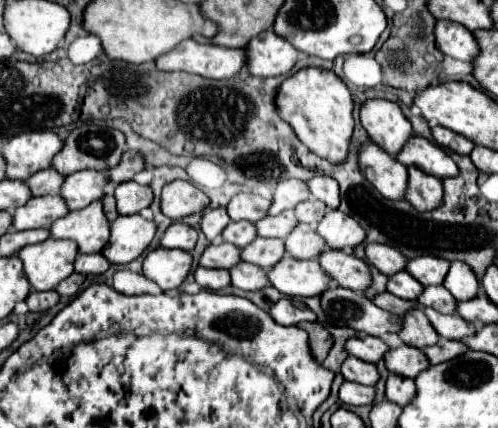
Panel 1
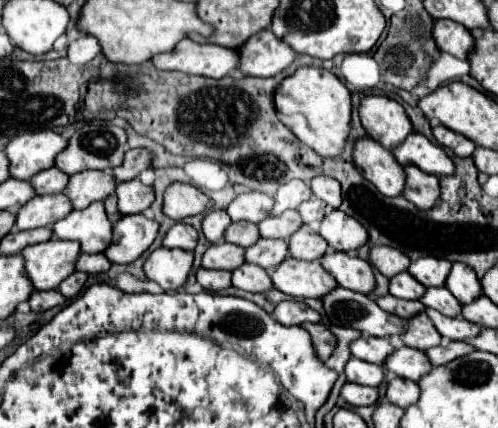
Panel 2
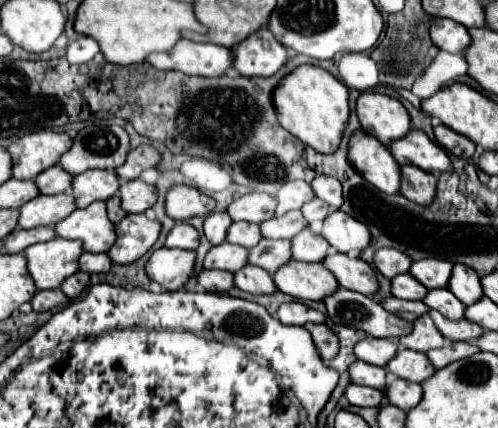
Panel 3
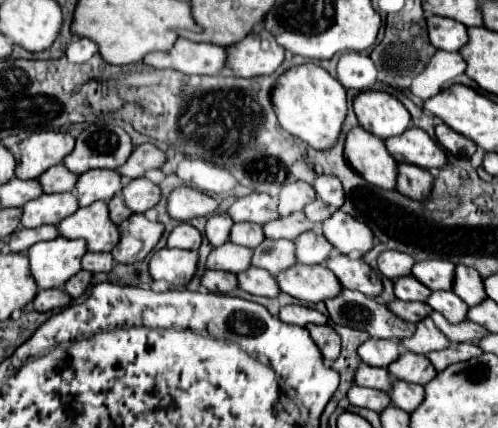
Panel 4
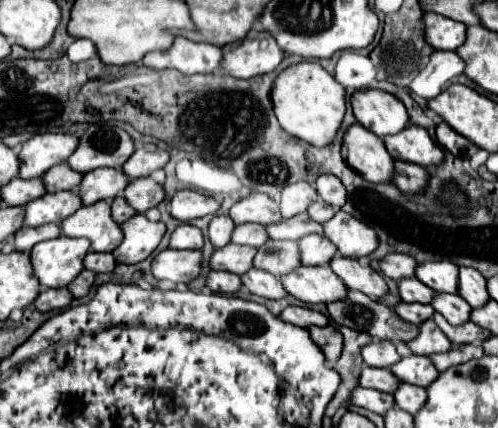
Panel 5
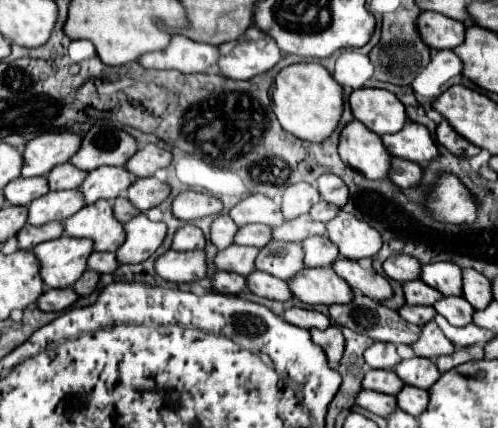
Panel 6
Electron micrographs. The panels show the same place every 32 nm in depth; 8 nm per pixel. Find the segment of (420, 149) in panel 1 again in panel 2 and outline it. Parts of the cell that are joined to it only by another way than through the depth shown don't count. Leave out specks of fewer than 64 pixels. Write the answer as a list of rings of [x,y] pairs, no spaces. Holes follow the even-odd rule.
[[[410,132],[410,136],[406,136],[406,140],[402,140],[402,144],[396,146],[394,158],[402,166],[414,164],[414,166],[422,168],[424,172],[436,174],[436,176],[454,172],[454,164],[450,160],[450,156],[446,154],[446,150],[442,146],[430,142],[420,132]]]

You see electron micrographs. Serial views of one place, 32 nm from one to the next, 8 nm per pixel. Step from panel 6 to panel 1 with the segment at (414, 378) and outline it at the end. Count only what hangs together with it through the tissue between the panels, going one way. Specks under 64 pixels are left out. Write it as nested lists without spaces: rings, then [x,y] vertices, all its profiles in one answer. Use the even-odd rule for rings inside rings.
[[[402,344],[400,348],[394,348],[388,352],[388,356],[384,358],[386,368],[390,374],[398,374],[404,378],[416,378],[422,370],[430,368],[428,358],[424,356],[422,350],[416,350],[412,346]]]

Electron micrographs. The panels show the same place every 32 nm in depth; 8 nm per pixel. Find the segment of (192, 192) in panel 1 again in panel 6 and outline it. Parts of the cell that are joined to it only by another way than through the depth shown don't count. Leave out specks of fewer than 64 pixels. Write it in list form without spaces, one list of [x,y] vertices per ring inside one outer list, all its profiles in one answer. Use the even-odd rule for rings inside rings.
[[[182,192],[176,196],[172,204],[174,216],[184,222],[204,218],[204,216],[216,216],[222,212],[222,208],[224,204],[218,198],[202,192]]]

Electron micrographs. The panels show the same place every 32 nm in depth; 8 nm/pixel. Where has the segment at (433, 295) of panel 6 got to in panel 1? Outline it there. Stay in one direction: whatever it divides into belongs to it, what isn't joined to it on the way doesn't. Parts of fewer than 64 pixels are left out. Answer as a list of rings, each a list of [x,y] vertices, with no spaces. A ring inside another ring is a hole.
[[[406,270],[398,272],[396,276],[390,276],[388,280],[388,292],[404,300],[418,300],[422,290],[424,286],[418,280],[414,280]]]

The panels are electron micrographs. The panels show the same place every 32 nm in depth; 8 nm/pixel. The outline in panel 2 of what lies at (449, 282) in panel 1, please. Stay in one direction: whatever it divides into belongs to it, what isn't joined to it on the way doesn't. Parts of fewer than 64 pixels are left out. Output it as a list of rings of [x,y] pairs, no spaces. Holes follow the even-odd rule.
[[[466,264],[452,266],[446,286],[462,304],[470,304],[482,294],[482,286],[480,286],[476,272],[472,268],[468,268]]]

